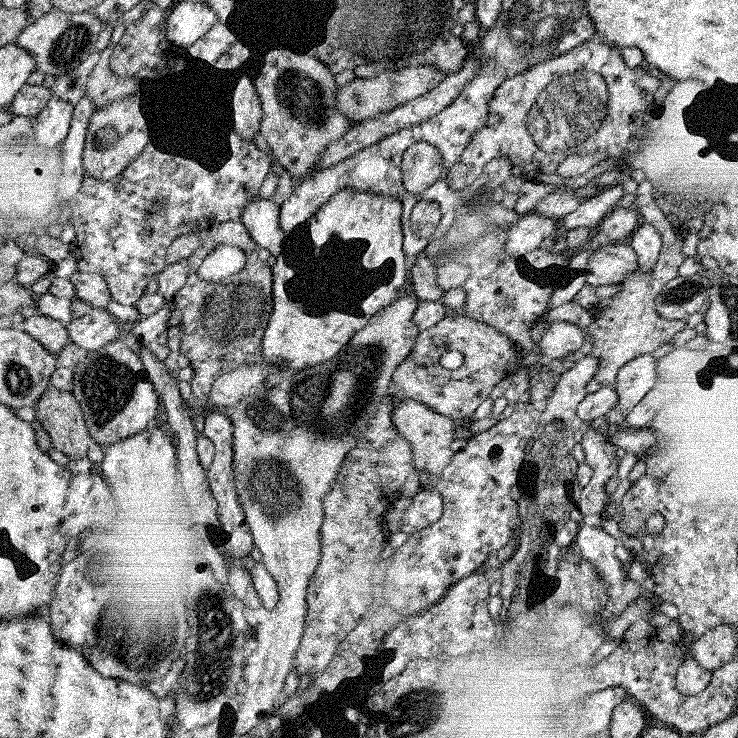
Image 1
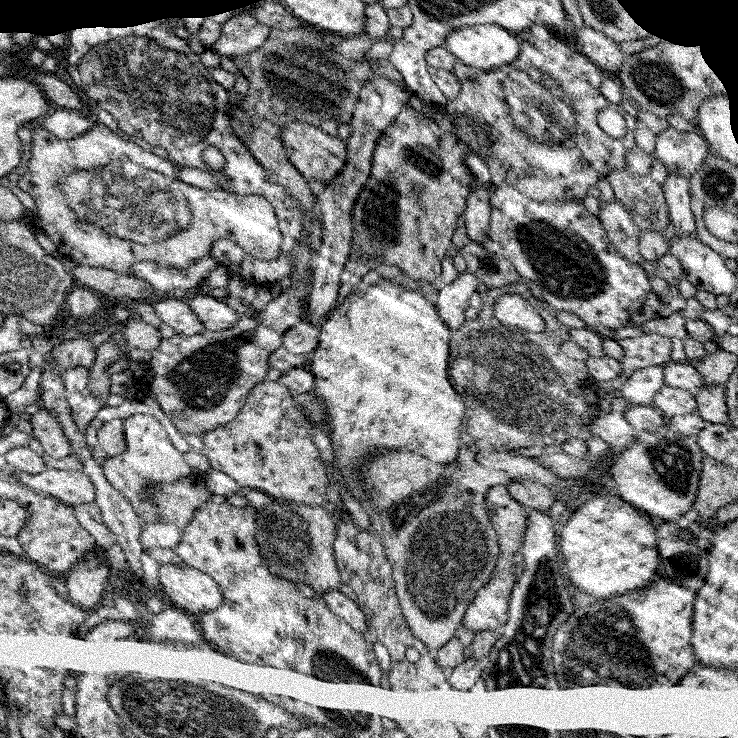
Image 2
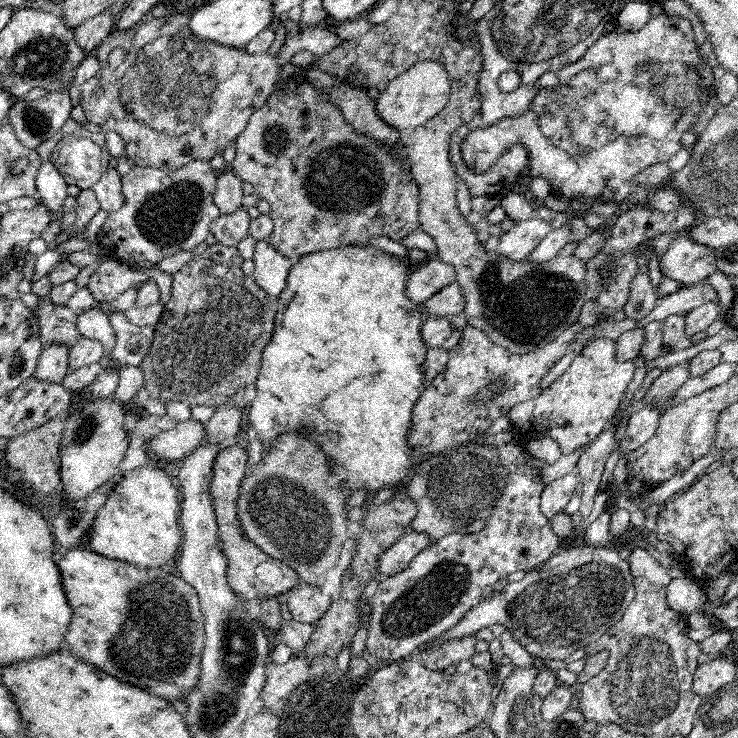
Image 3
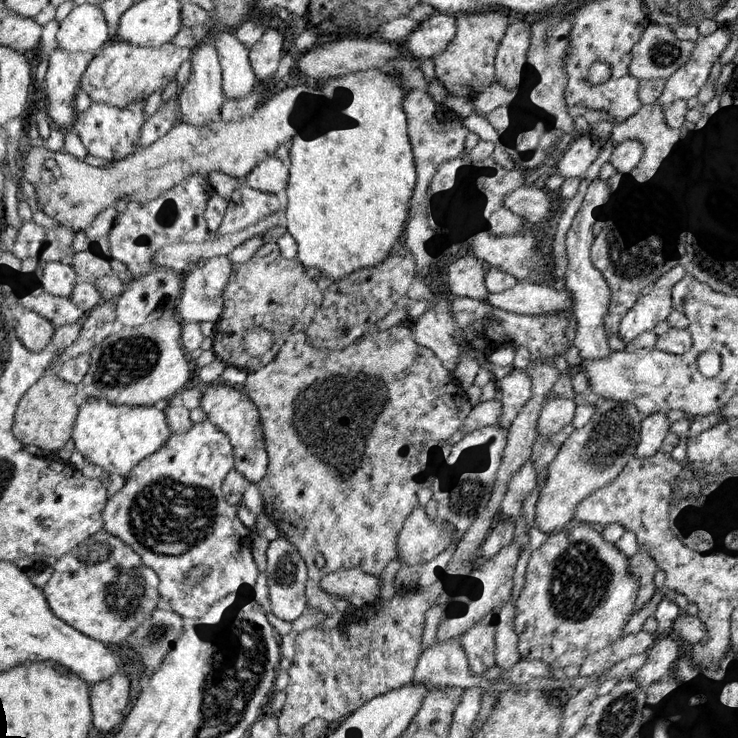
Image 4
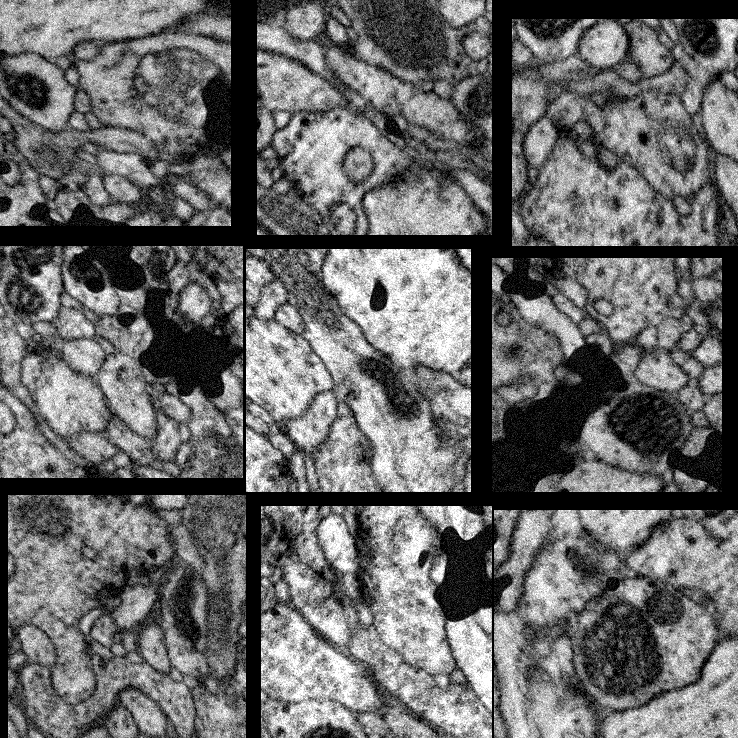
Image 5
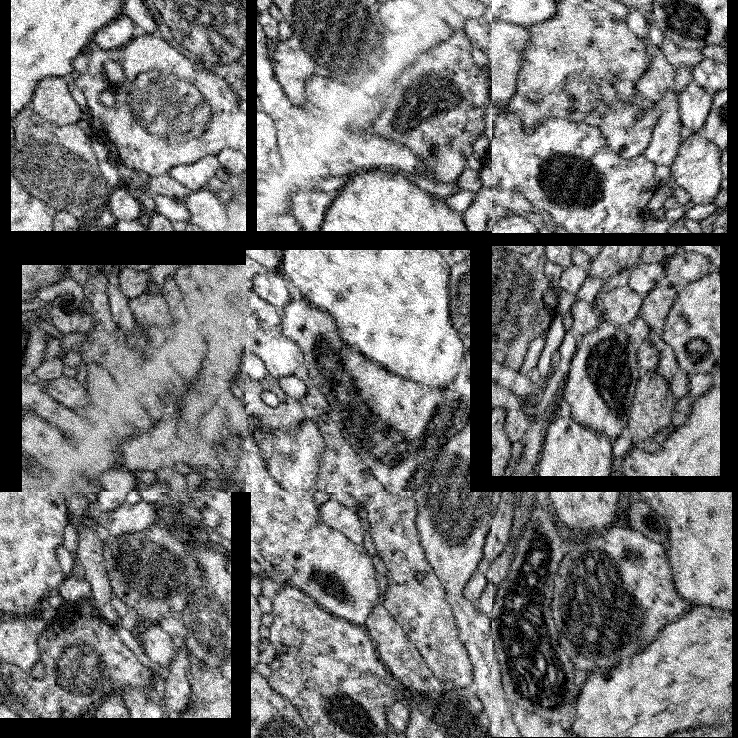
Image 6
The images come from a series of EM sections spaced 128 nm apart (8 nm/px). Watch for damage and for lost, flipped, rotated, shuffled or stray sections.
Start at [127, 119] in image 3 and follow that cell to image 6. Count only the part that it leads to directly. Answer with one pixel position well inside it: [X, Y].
[583, 48]

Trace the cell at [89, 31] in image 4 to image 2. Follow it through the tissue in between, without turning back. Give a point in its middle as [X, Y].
[675, 191]

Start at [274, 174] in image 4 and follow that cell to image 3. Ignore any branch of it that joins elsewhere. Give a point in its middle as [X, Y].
[272, 269]

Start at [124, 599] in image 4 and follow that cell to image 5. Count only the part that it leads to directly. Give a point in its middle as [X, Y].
[644, 637]

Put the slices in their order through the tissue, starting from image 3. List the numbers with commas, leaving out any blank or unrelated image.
3, 2, 6, 1, 5, 4

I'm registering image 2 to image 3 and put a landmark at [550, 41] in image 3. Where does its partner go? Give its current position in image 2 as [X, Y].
[153, 130]

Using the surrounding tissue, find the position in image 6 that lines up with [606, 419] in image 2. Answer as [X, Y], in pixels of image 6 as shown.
[569, 339]

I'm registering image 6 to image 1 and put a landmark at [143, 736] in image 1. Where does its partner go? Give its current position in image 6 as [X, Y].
[601, 714]

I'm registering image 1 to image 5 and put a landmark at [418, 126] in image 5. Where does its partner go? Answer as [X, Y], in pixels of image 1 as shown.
[370, 109]

